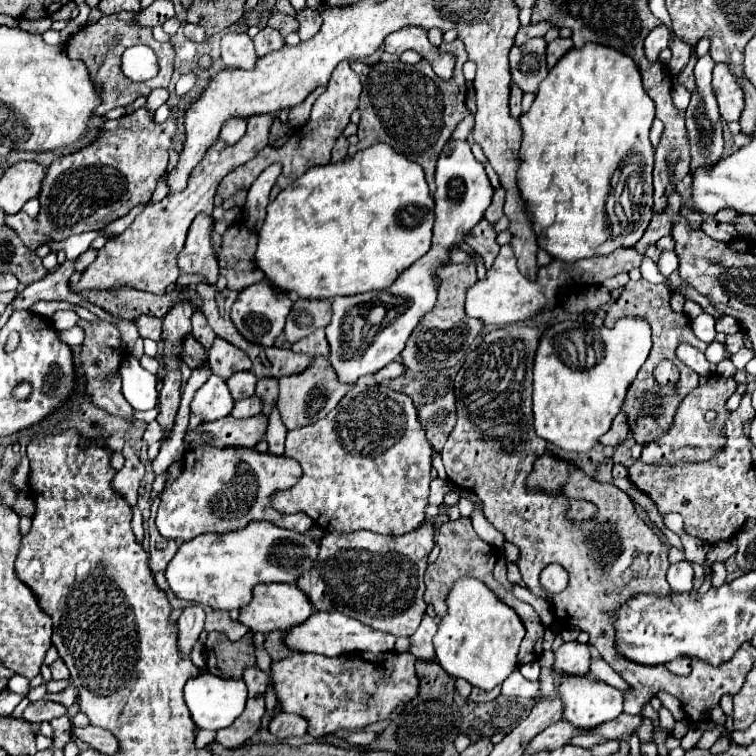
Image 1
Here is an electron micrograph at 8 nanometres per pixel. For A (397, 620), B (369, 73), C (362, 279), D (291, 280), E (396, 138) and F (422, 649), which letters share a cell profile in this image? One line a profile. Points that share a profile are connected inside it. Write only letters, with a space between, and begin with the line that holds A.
A
B E
C D
F

